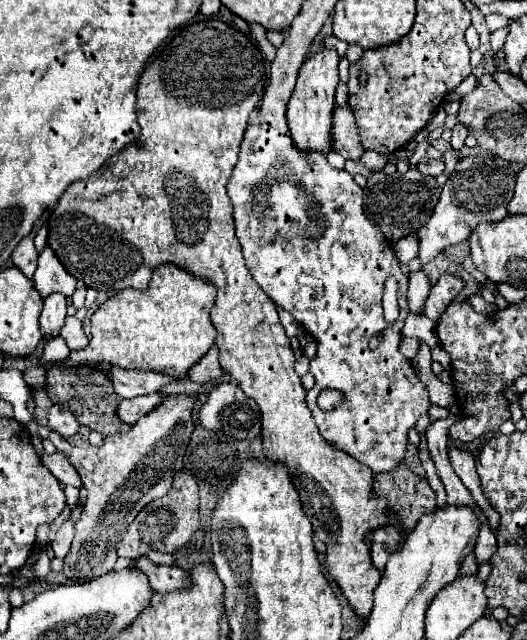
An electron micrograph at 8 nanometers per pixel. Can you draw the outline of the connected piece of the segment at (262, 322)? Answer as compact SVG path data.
M215 18L183 28L157 54L159 56L145 68L137 88L137 116L141 124L137 142L125 146L89 180L67 186L49 216L47 246L51 246L59 262L75 280L93 290L145 290L161 264L175 264L195 278L217 286L215 304L209 314L217 328L215 344L219 348L219 362L223 362L225 372L229 372L239 388L261 408L265 456L269 462L283 462L289 468L303 502L303 512L311 518L315 536L327 544L325 568L355 614L365 620L373 608L373 590L381 580L381 572L371 562L367 532L391 524L389 502L375 496L375 474L371 468L359 464L353 456L347 456L347 452L339 452L319 434L313 414L305 404L307 392L293 368L295 356L285 328L279 322L277 306L259 288L245 266L241 244L235 236L233 204L225 188L231 168L237 164L247 120L263 96L263 54L251 38Z

